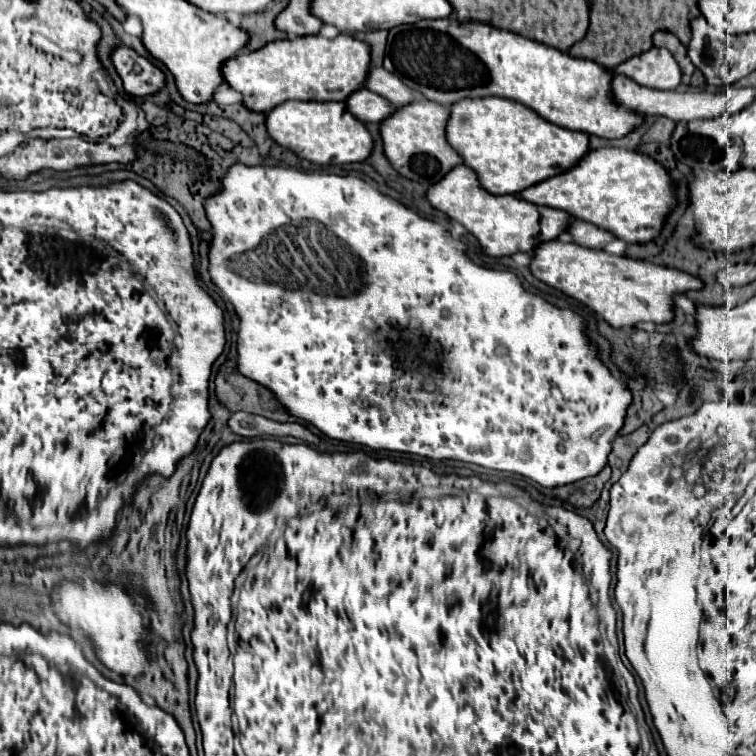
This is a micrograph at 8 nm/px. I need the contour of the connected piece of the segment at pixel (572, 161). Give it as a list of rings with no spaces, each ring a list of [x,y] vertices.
[[[501,97],[457,101],[447,123],[447,139],[465,159],[465,165],[479,175],[481,185],[493,195],[521,193],[531,185],[567,171],[589,153],[587,133],[553,125],[523,103]]]

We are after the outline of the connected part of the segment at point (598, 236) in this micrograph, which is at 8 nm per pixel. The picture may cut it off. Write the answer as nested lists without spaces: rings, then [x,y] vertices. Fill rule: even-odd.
[[[579,219],[571,221],[569,233],[571,233],[571,237],[577,245],[583,245],[583,247],[589,247],[589,249],[603,249],[607,243],[611,243],[615,239],[613,233],[599,229],[597,225],[579,221]]]

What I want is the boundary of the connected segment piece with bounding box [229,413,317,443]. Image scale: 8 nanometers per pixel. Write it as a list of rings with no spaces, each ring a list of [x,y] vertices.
[[[233,413],[229,417],[229,429],[241,437],[283,437],[291,435],[307,443],[317,443],[317,435],[309,433],[299,423],[277,423],[253,413]]]

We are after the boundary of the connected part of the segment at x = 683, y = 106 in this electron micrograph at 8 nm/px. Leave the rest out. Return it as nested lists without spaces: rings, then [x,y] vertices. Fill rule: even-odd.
[[[617,75],[613,79],[613,99],[629,109],[647,113],[647,115],[663,115],[675,123],[679,121],[693,121],[693,119],[713,119],[717,115],[723,113],[733,113],[733,109],[725,109],[721,107],[723,103],[723,95],[721,93],[707,93],[707,91],[685,91],[685,93],[677,93],[677,91],[659,91],[659,89],[649,89],[649,87],[641,87],[635,81],[631,81],[625,75]]]

